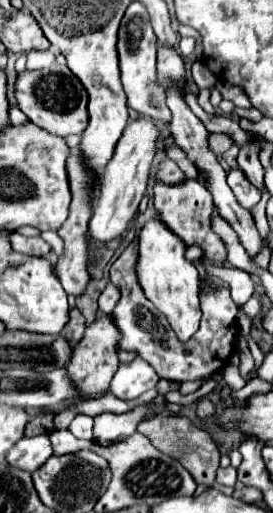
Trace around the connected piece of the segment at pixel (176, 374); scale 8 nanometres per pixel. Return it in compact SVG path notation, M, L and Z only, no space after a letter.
M131 241L129 247L121 253L121 257L111 265L111 271L109 271L111 283L121 291L121 299L111 313L111 319L113 319L115 327L119 329L117 349L137 353L137 357L145 359L161 379L169 379L169 381L177 381L177 383L205 379L205 377L215 375L221 369L225 369L231 353L235 351L235 341L237 341L237 333L239 333L237 305L233 303L233 299L229 295L229 287L211 277L201 277L199 295L201 295L203 317L201 317L199 333L195 333L189 341L179 341L175 331L167 323L165 315L159 313L155 309L155 305L143 293L143 289L137 281L137 273L135 273L137 257L139 257L137 241Z

